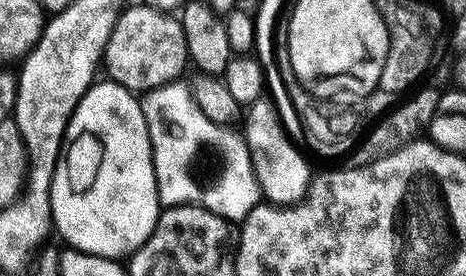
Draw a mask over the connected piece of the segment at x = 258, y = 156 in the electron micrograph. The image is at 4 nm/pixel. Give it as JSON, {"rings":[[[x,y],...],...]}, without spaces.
{"rings":[[[268,96],[256,98],[253,102],[248,103],[243,114],[244,118],[243,137],[253,161],[253,171],[257,182],[261,185],[262,195],[270,203],[278,206],[291,206],[294,202],[300,202],[309,191],[311,173],[309,174],[309,166],[305,163],[304,156],[289,143],[276,104]]]}

